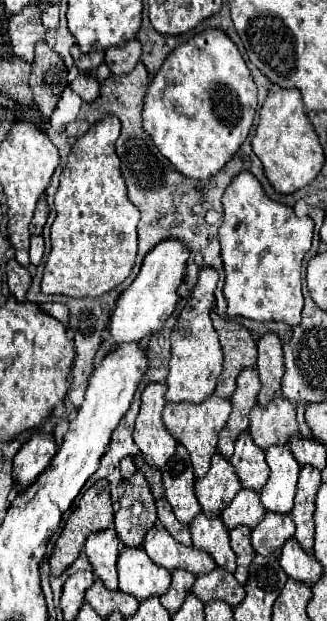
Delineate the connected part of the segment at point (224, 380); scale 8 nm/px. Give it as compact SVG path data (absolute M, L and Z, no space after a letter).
M212 311L212 323L224 351L224 371L218 377L214 393L222 399L230 399L236 389L238 373L256 367L256 343L246 327L222 319L216 311Z

